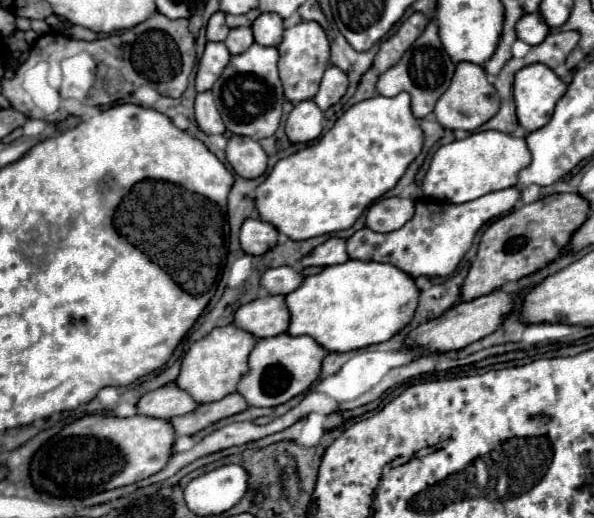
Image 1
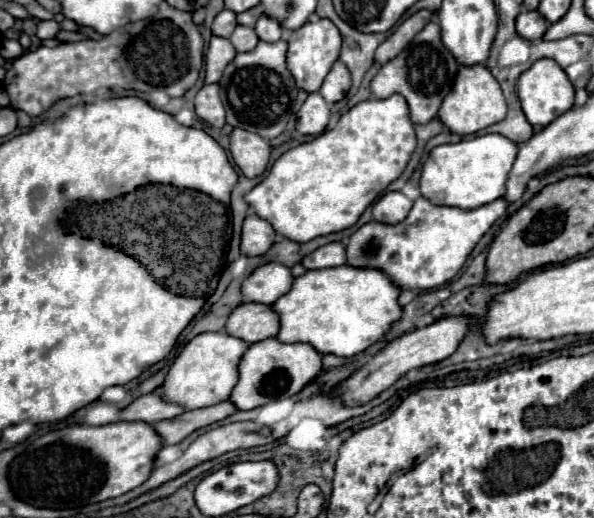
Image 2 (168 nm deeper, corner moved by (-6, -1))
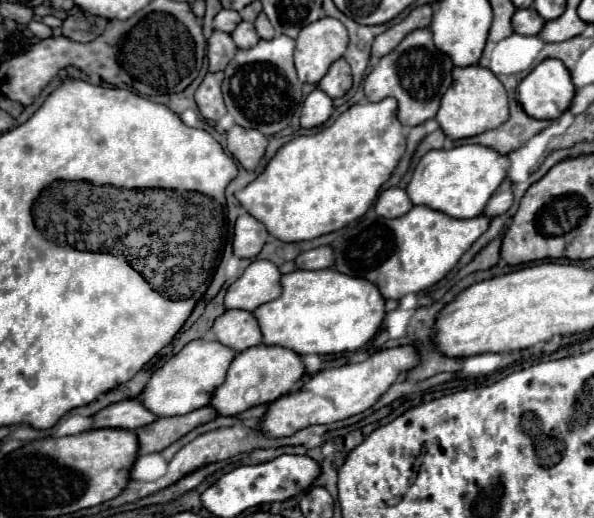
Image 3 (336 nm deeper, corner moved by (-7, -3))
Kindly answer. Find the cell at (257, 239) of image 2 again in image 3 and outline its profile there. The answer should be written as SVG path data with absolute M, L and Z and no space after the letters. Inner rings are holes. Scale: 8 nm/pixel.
M241 214L235 222L233 254L239 258L255 258L267 242L267 236L269 234L259 220L255 220L251 214Z

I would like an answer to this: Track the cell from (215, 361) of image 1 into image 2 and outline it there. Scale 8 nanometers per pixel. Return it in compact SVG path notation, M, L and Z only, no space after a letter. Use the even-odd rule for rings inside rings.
M226 330L220 332L204 332L180 352L176 362L172 364L166 382L162 384L164 400L176 402L186 410L206 408L210 404L218 404L230 398L234 384L238 384L238 360L246 352L248 344L236 336L230 336Z

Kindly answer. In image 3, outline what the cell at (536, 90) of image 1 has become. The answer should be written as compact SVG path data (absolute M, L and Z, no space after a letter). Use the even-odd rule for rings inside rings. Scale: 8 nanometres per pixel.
M555 58L543 60L519 84L519 102L527 114L539 120L559 118L575 96L569 70Z

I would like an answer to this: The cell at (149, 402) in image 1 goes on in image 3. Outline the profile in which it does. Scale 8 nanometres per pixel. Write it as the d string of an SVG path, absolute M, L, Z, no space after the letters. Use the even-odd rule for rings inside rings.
M123 400L99 410L93 416L93 428L123 428L135 430L139 426L147 426L155 422L157 416L151 414L141 402Z

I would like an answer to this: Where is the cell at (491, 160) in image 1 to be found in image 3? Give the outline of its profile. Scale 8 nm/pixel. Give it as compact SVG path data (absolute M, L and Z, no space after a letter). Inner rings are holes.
M463 144L451 150L431 150L419 160L405 190L413 206L427 206L457 220L475 218L483 212L491 194L505 180L507 166L507 156L479 144Z

